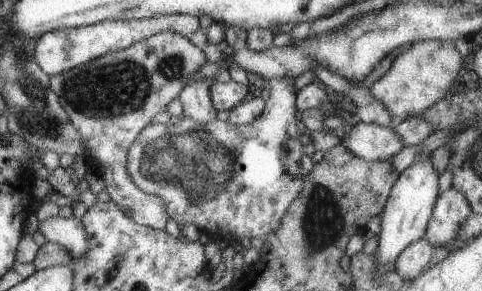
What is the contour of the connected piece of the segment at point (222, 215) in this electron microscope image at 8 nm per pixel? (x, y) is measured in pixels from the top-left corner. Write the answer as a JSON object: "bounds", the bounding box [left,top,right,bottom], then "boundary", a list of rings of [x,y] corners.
{"bounds":[125,77,303,245],"boundary":[[[281,77],[281,79],[274,79],[267,82],[269,88],[268,99],[264,101],[264,108],[261,115],[243,125],[231,125],[228,121],[222,122],[221,120],[213,120],[209,123],[195,123],[189,118],[178,117],[174,120],[169,120],[165,124],[149,124],[137,133],[133,143],[127,149],[127,161],[125,169],[131,176],[133,185],[137,185],[137,189],[146,194],[151,194],[154,197],[162,199],[162,204],[169,219],[173,219],[179,225],[185,223],[193,224],[197,227],[200,233],[204,233],[212,241],[225,241],[230,245],[232,242],[239,242],[242,237],[251,239],[251,237],[263,238],[273,230],[279,227],[279,221],[285,213],[285,209],[289,207],[293,198],[296,198],[299,191],[301,191],[301,183],[303,178],[299,173],[299,159],[301,159],[302,145],[299,142],[301,130],[297,128],[297,119],[295,119],[295,87],[293,87],[293,77]]]}

